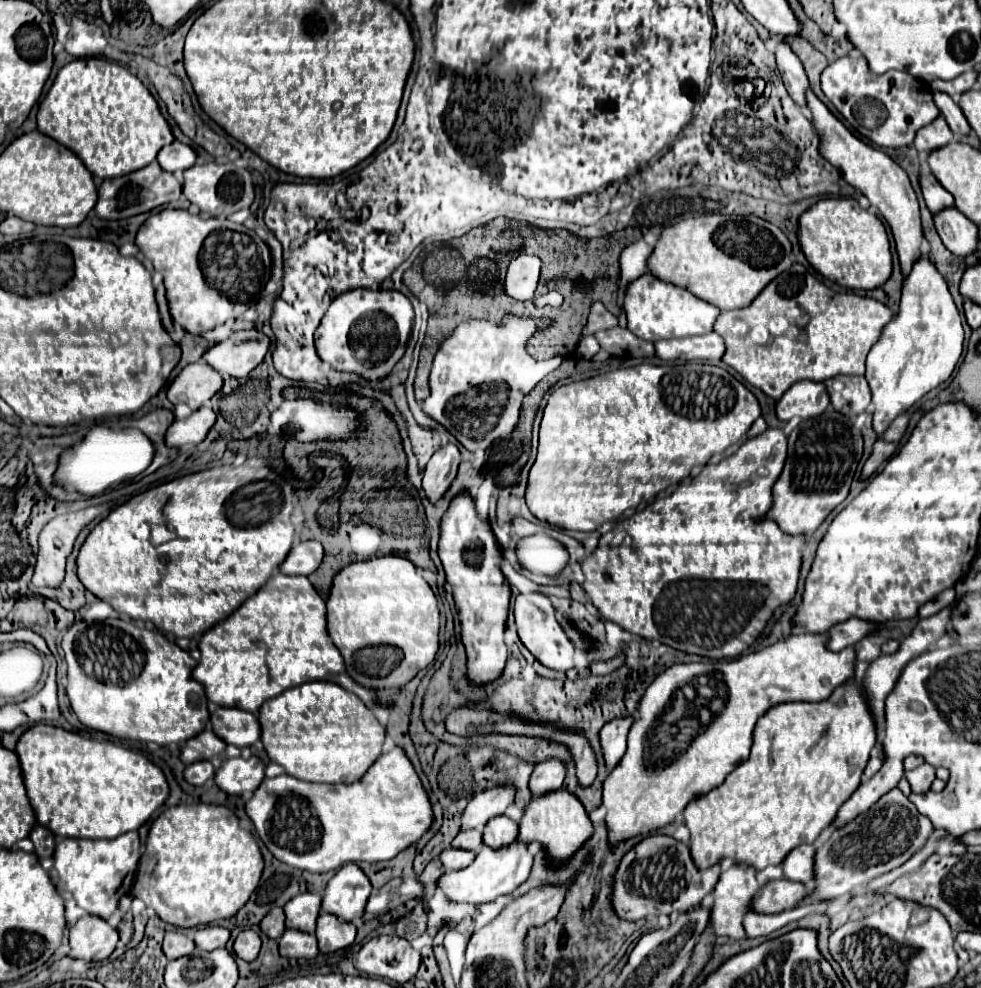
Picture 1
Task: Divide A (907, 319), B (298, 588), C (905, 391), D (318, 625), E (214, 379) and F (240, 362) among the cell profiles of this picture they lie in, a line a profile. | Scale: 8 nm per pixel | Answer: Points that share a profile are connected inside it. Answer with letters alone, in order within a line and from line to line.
A C
B D
E
F

